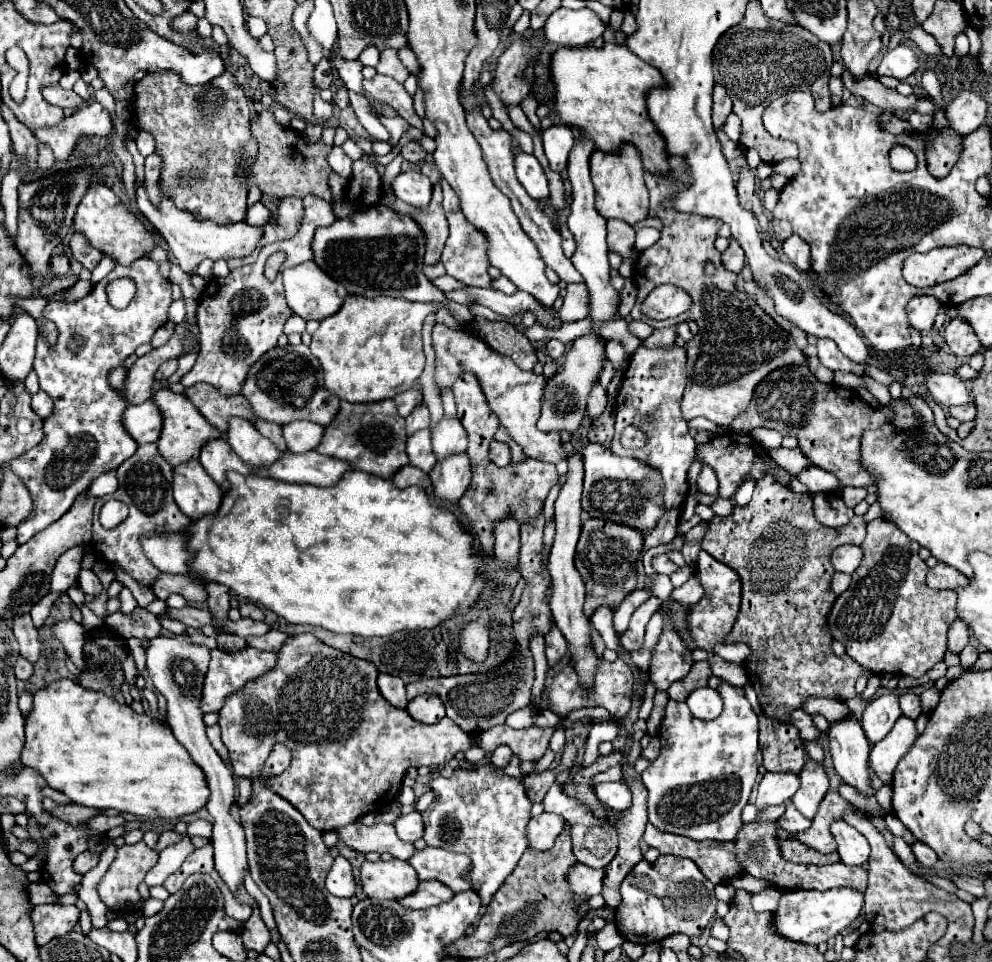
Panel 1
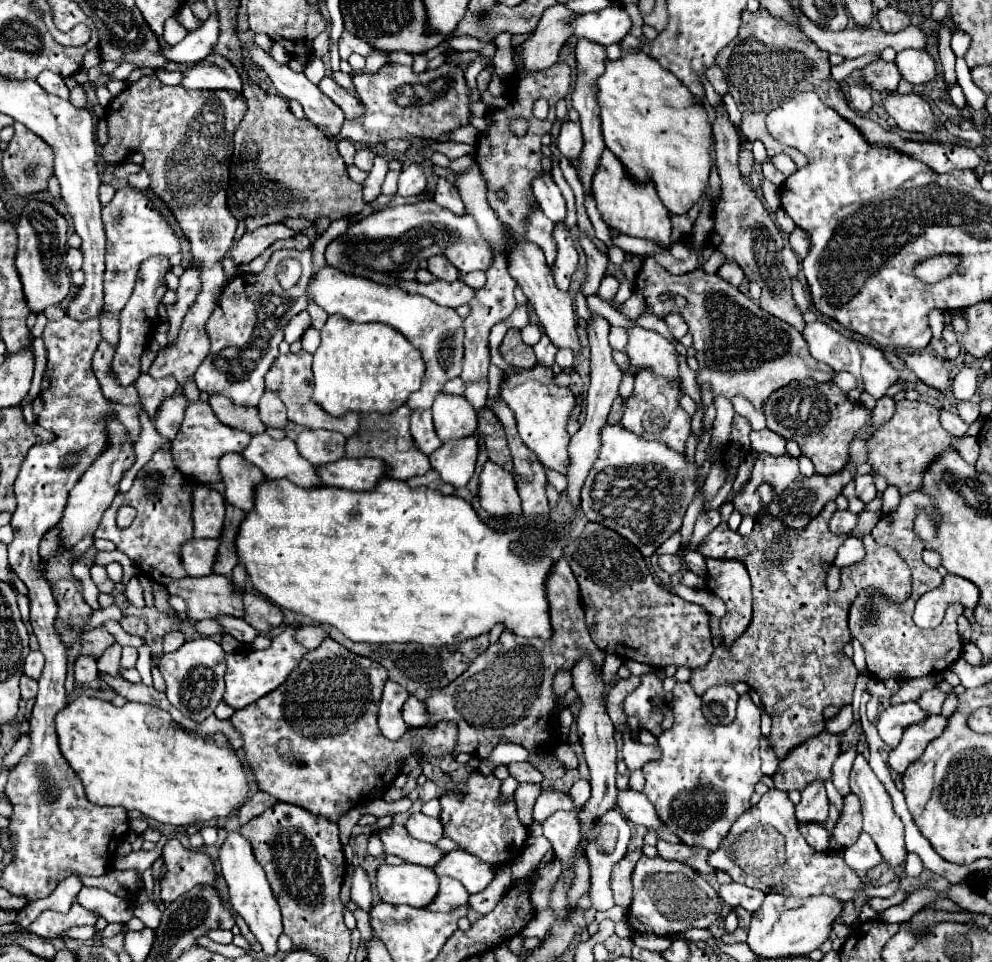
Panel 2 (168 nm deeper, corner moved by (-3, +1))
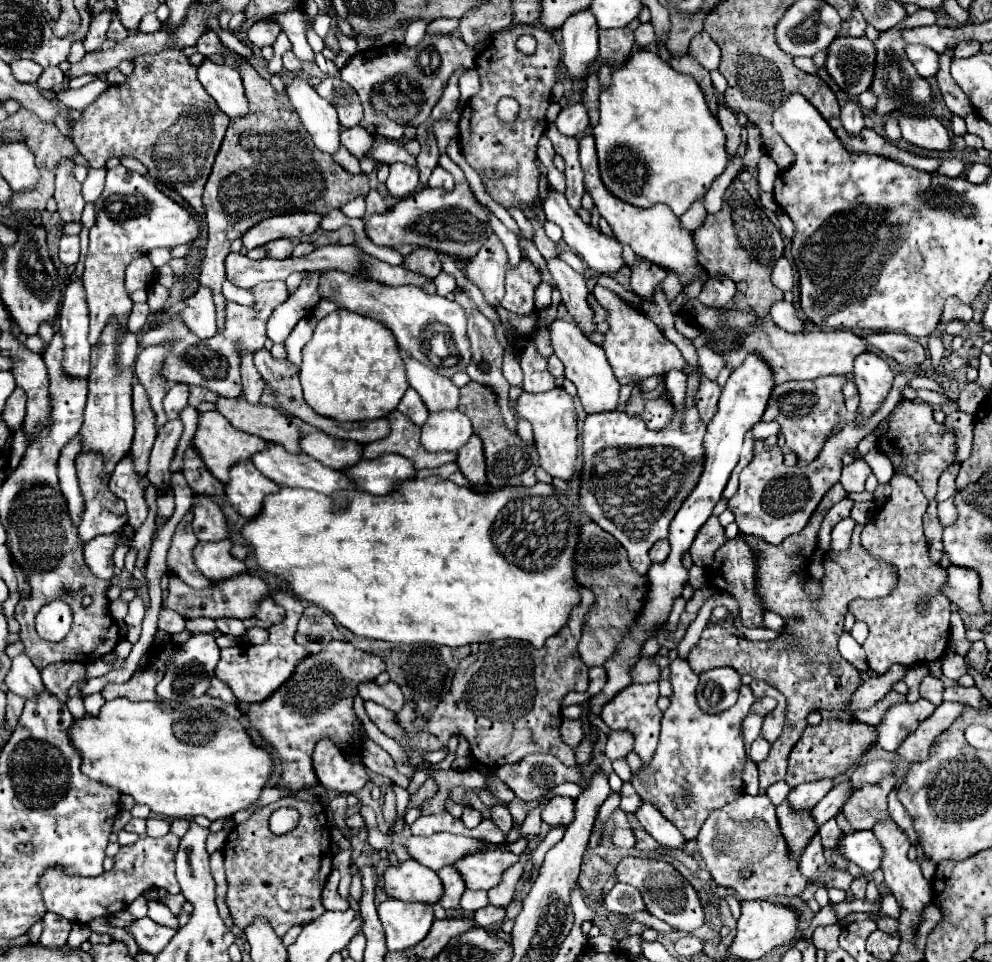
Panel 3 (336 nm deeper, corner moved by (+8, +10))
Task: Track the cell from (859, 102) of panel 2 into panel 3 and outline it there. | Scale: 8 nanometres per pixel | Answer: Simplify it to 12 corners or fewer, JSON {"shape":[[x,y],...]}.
{"shape":[[854,100],[842,108],[842,126],[848,134],[866,128],[864,114]]}

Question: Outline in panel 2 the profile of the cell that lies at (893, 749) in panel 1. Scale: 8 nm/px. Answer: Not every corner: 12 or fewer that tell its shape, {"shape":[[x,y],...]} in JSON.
{"shape":[[929,715],[909,725],[887,753],[891,771],[903,775],[929,741],[939,737],[945,717]]}

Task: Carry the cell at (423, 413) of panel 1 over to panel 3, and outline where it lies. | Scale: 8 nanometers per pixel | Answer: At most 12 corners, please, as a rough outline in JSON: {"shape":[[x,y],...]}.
{"shape":[[324,272],[320,294],[392,330],[400,348],[422,352],[432,322],[448,326],[458,362],[472,360],[466,312],[418,286],[384,286]]}

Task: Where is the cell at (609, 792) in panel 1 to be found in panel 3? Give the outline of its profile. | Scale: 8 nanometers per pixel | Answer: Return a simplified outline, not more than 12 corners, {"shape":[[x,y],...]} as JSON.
{"shape":[[642,802],[636,820],[666,848],[686,846],[686,838],[652,804]]}

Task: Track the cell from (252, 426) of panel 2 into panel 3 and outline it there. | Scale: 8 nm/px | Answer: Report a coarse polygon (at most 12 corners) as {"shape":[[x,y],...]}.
{"shape":[[244,396],[216,402],[232,426],[300,450],[300,428],[282,412]]}

